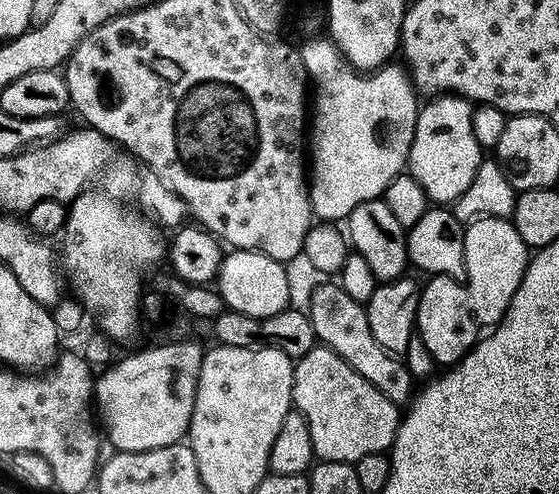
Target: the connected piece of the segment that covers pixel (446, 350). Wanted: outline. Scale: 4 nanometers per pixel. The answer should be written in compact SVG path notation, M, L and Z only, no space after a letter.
M475 218L465 227L463 236L467 279L457 282L446 275L435 274L418 295L416 334L422 346L439 367L449 368L476 345L506 315L516 288L526 271L528 247L520 240L510 218Z

